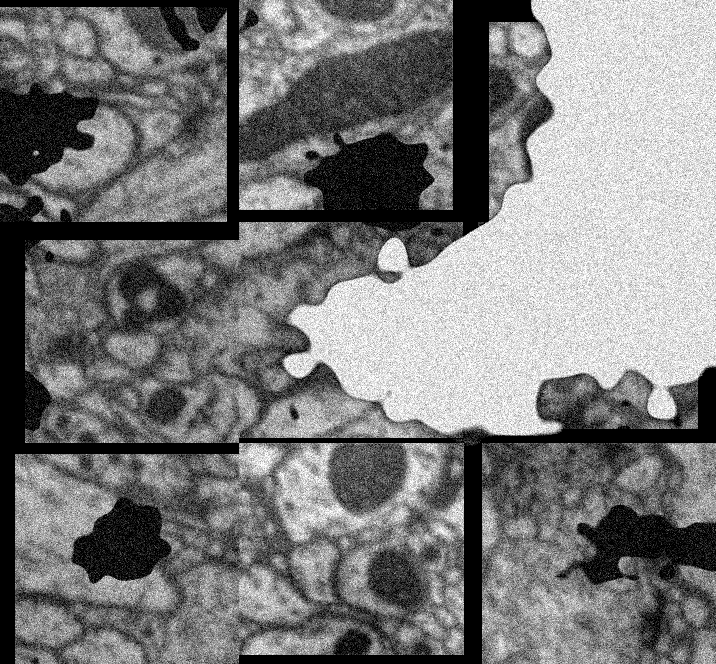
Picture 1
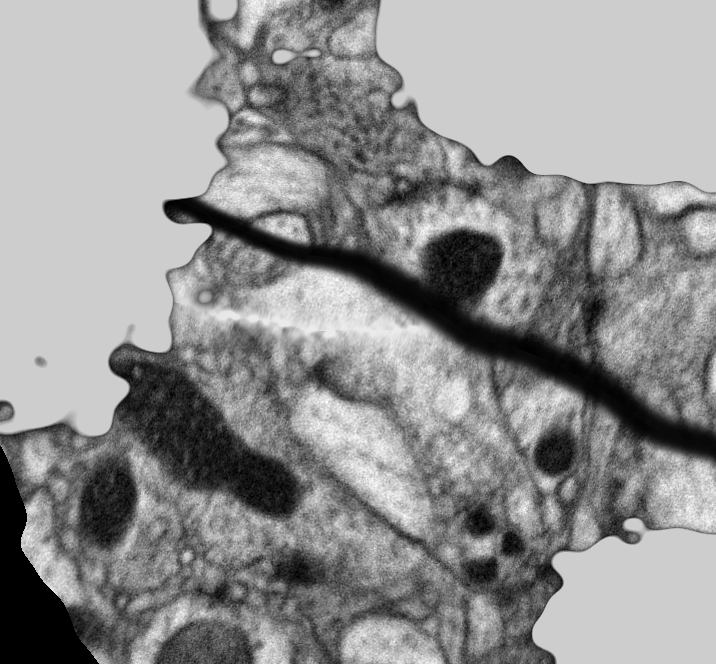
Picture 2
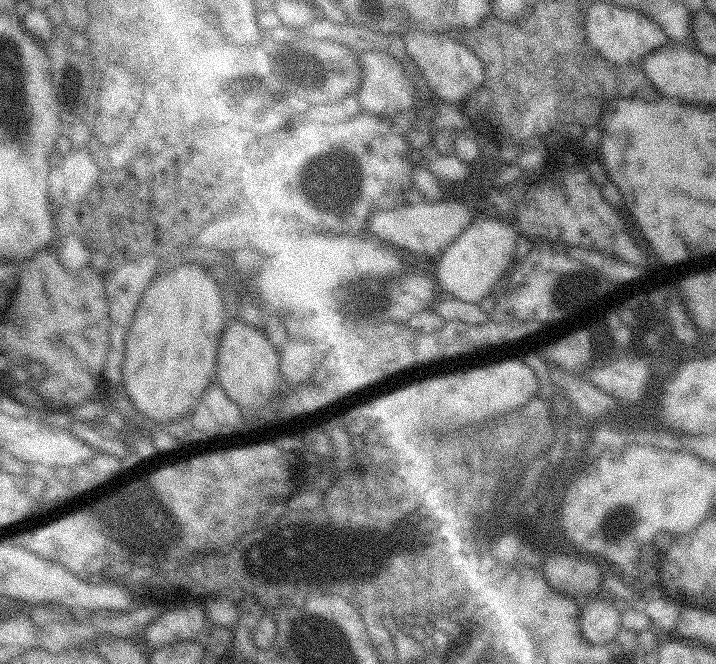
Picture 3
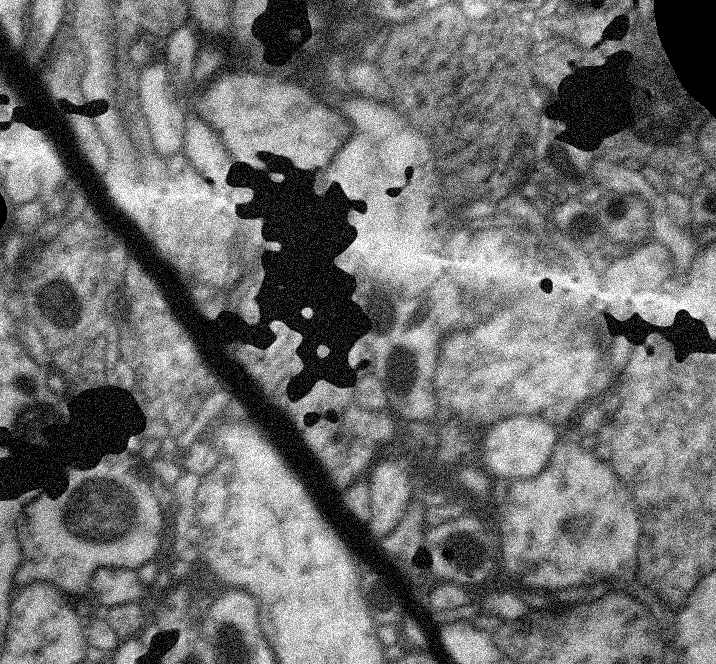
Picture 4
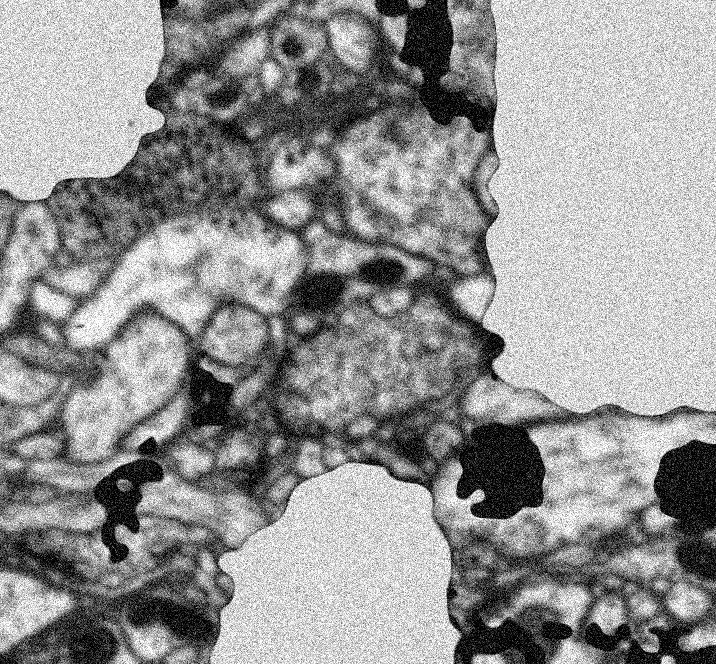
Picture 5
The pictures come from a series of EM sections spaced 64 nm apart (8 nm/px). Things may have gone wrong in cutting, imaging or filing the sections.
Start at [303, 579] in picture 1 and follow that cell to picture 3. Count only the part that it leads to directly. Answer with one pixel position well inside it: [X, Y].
[388, 92]

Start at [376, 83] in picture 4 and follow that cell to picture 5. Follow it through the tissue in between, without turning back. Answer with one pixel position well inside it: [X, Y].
[76, 279]

